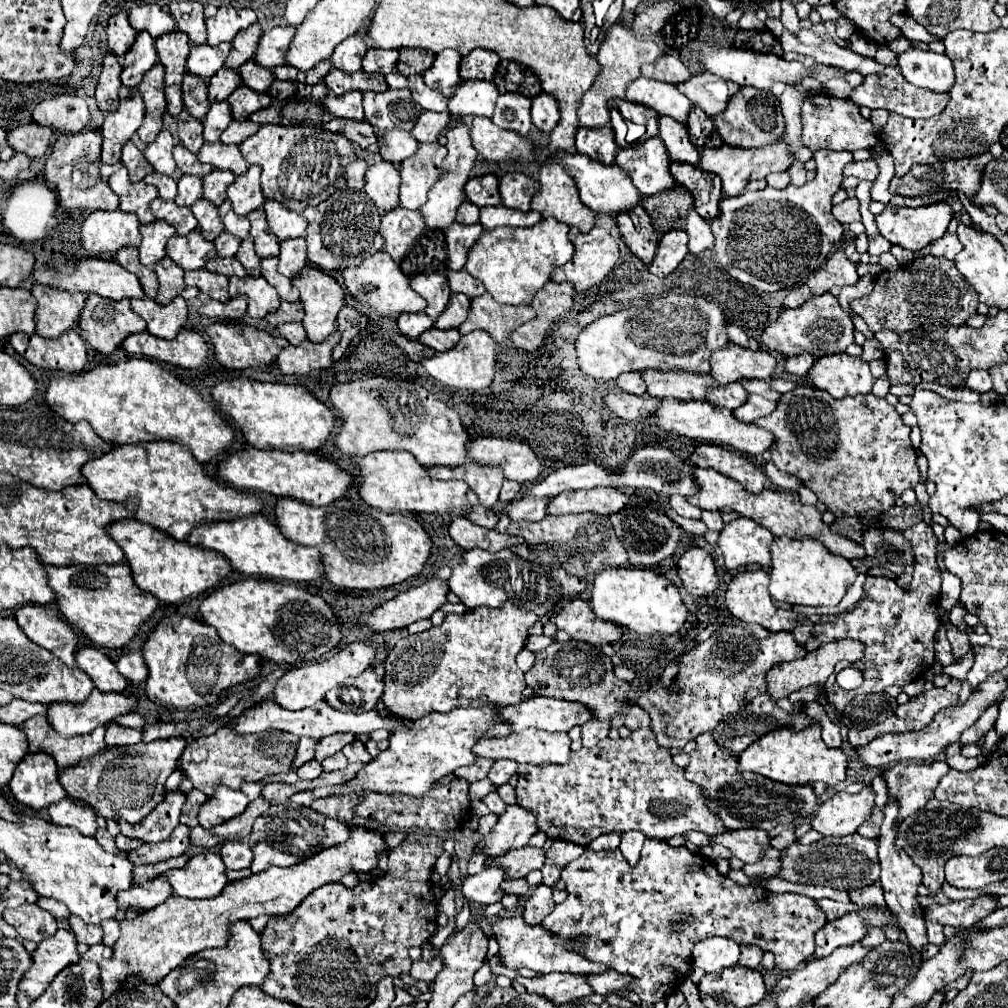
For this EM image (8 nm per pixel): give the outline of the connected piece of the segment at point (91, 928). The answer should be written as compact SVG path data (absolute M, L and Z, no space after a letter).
M70 916L70 926L72 926L72 932L76 934L76 940L80 944L98 944L102 942L102 928L100 926L94 926L94 924L86 924L84 920L78 920L78 916Z

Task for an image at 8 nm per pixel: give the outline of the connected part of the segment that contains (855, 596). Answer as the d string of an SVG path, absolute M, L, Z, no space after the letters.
M859 574L854 584L847 590L846 595L841 602L836 606L829 607L809 607L803 605L795 605L792 610L797 614L804 614L805 616L810 615L836 615L854 608L854 606L862 598L864 594L863 586L867 574Z

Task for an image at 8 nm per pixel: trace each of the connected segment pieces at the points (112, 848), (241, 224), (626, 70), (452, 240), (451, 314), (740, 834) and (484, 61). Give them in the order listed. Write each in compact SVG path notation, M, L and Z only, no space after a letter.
M98 828L96 830L96 834L94 834L94 838L98 840L98 844L106 850L106 852L110 852L110 854L120 854L120 856L126 856L128 858L128 854L130 852L122 852L122 850L118 850L118 846L116 846L116 842L114 842L114 838L108 834L108 830L104 828Z
M226 200L220 208L220 216L222 216L222 222L226 226L226 232L234 234L236 238L244 240L248 236L248 230L250 230L250 222L246 216L238 216L236 212L232 212L234 208L230 208L230 202Z
M614 24L614 28L610 28L610 32L606 32L604 42L600 44L600 50L596 54L598 62L602 64L602 70L598 74L598 78L594 80L592 88L580 98L580 108L578 108L578 120L584 128L602 128L608 124L608 100L612 98L624 98L626 94L626 86L636 80L640 76L640 66L654 62L660 56L660 48L654 40L646 40L646 38L638 38L634 36L634 32L630 28L626 28L624 24Z
M454 222L446 230L446 268L460 270L466 264L468 248L478 240L482 232L482 224L458 224Z
M452 292L452 296L450 296L450 304L448 304L446 310L442 312L442 316L438 316L434 328L442 328L442 330L458 328L458 326L466 320L468 308L470 308L470 298L464 296L464 294Z
M746 828L746 830L732 830L726 834L718 834L712 838L712 842L726 846L728 850L732 850L732 854L746 862L746 864L754 864L758 860L764 858L766 850L770 850L770 834L766 830L758 830L758 828Z
M472 50L468 56L462 58L460 76L462 80L492 80L498 62L500 58L490 50Z

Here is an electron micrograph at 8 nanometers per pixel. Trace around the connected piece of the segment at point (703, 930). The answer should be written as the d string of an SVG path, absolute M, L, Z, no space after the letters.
M658 838L646 840L636 866L630 866L618 848L606 852L594 852L588 848L578 860L562 870L562 880L566 882L568 898L562 904L556 904L556 908L544 918L542 926L554 932L562 946L570 946L576 936L586 934L588 944L576 948L588 960L606 964L620 974L630 974L634 978L630 990L634 990L644 1004L656 1004L680 988L692 970L692 946L702 938L724 936L738 944L756 944L776 956L776 966L780 970L794 970L806 956L814 954L814 932L826 924L826 916L812 898L798 894L772 894L758 886L742 888L728 876L720 874L716 866L700 854Z

